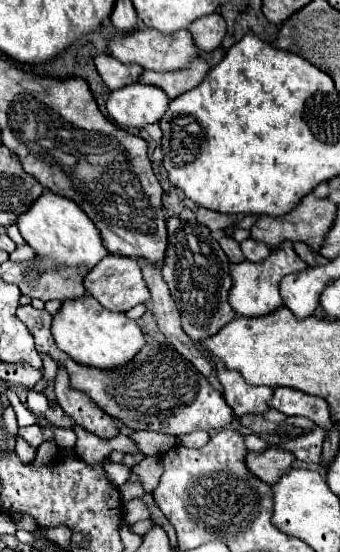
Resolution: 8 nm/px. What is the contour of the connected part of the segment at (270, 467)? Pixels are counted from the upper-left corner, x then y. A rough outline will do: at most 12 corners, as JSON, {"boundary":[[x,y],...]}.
{"boundary":[[270,447],[250,451],[248,469],[274,485],[296,461],[294,453]]}

